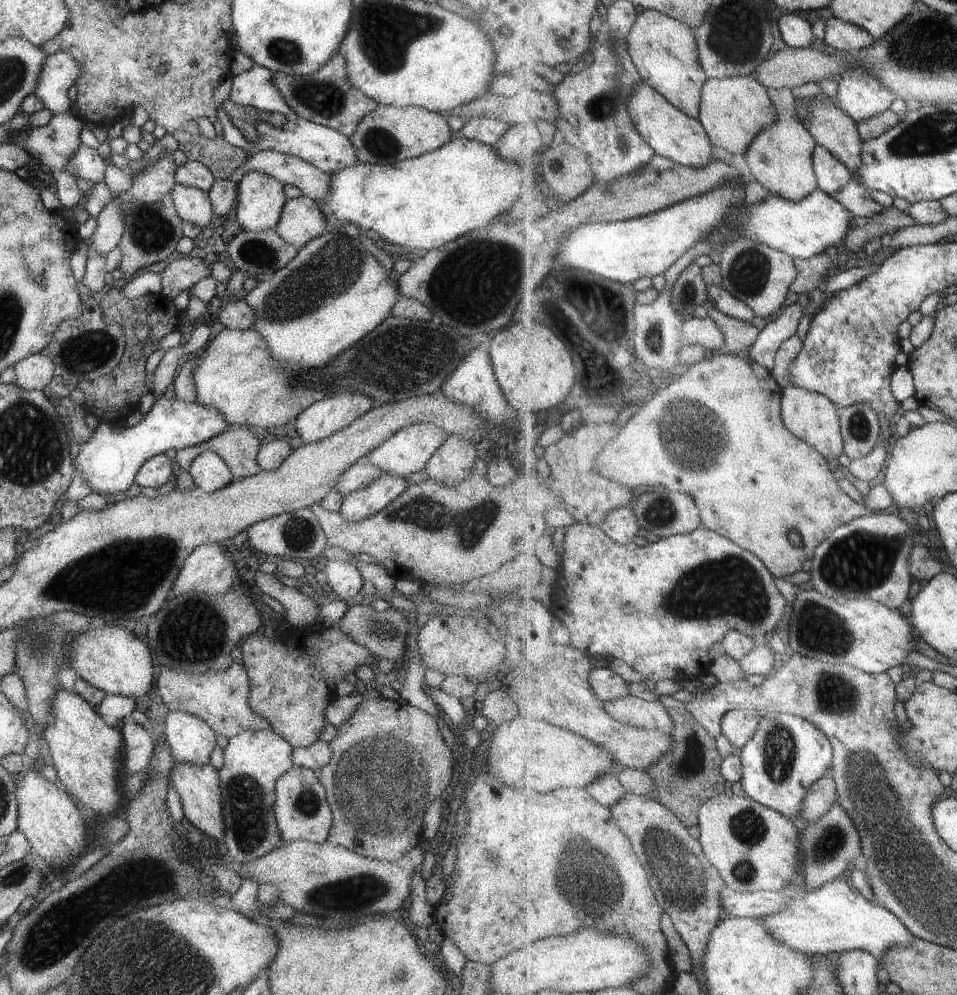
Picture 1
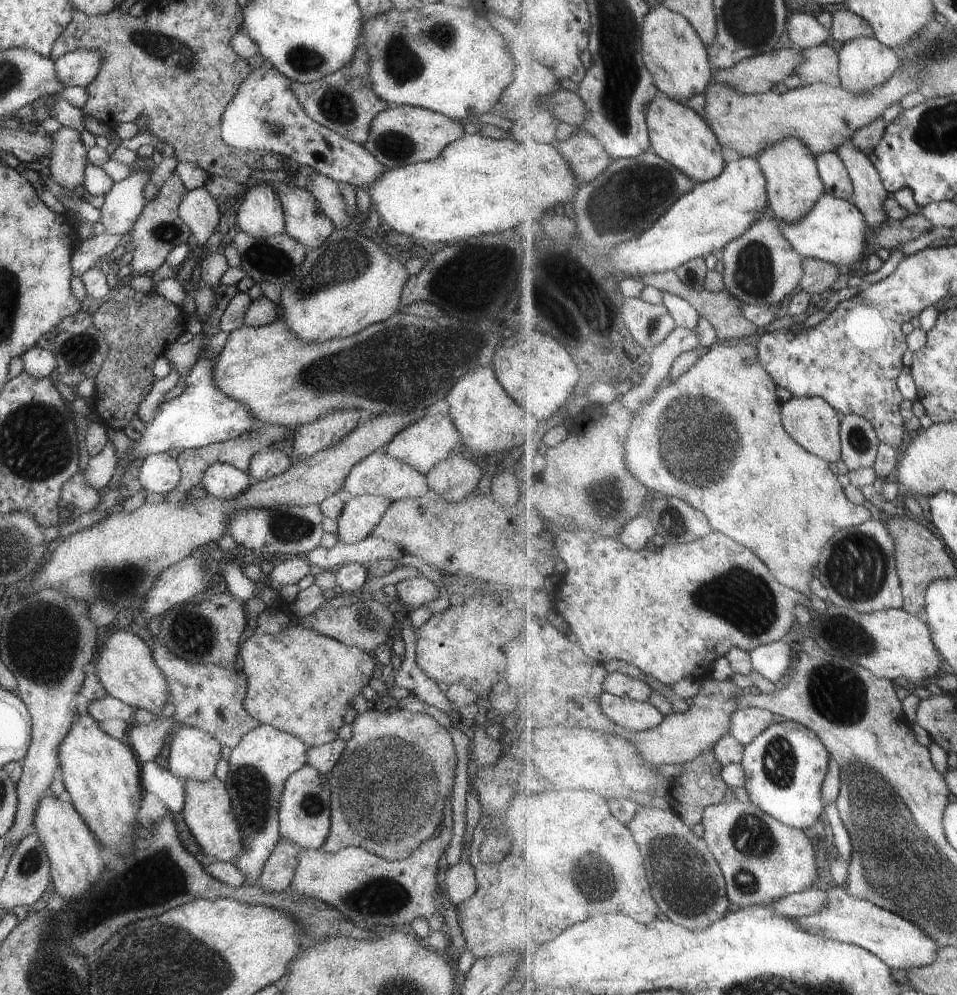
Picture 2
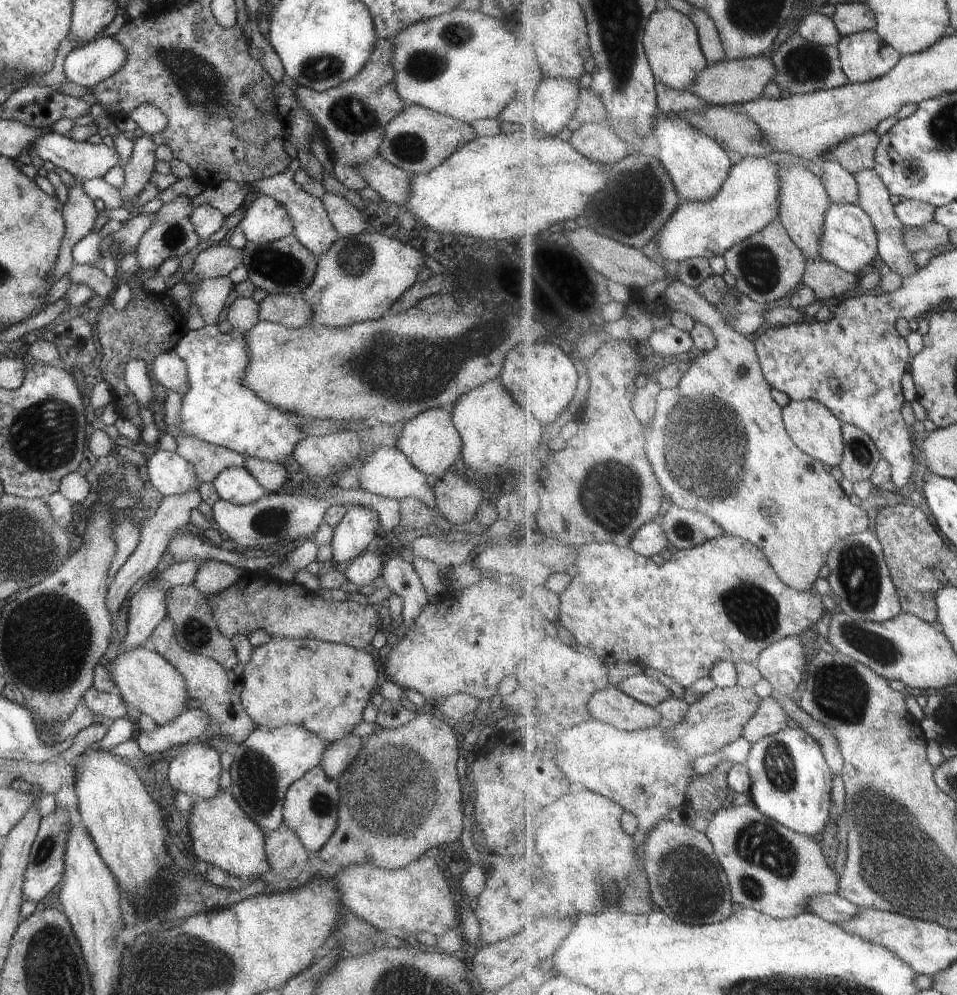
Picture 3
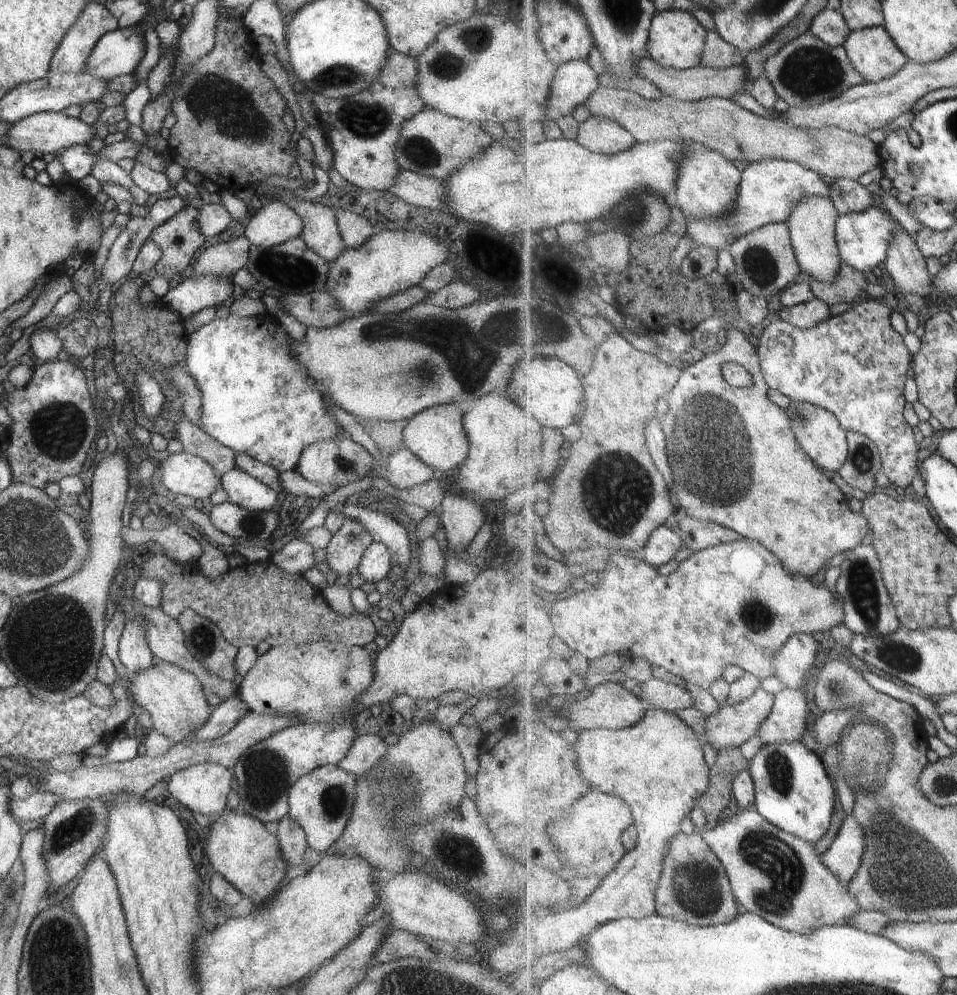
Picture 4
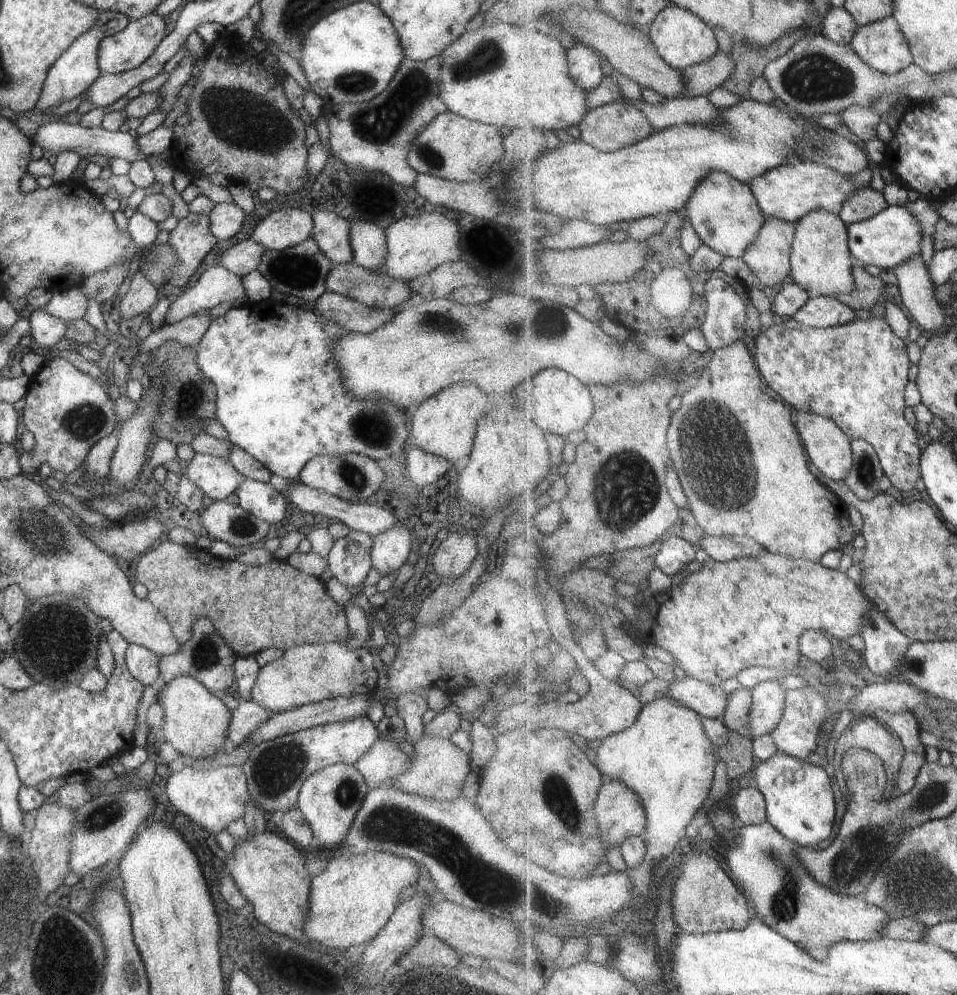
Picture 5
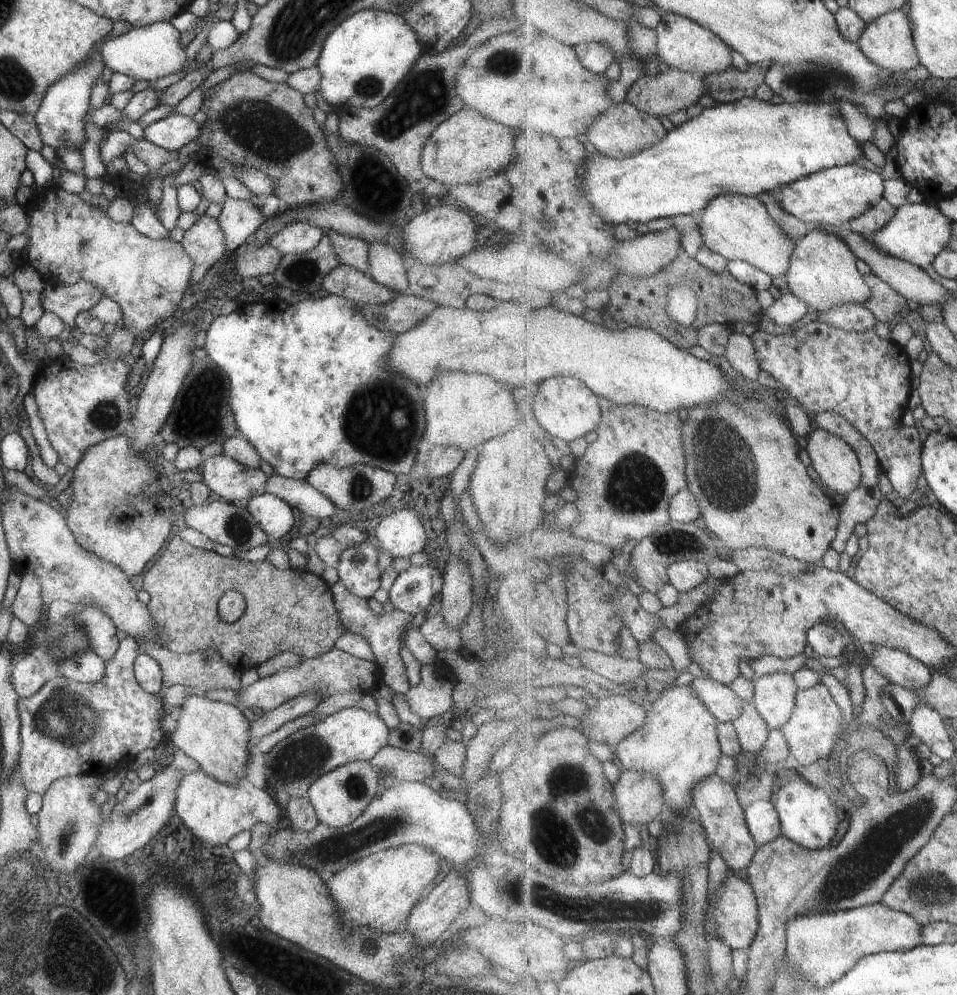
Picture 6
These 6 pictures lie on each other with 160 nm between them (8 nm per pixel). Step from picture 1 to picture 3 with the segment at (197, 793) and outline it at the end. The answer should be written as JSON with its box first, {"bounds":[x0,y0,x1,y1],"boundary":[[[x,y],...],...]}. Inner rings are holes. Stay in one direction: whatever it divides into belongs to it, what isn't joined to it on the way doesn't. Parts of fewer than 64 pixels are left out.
{"bounds":[185,788,270,883],"boundary":[[[219,788],[214,797],[196,800],[189,814],[185,816],[188,816],[189,820],[193,852],[208,866],[220,868],[240,879],[249,878],[250,883],[262,879],[265,876],[263,873],[270,870],[264,853],[265,834],[247,818],[229,792],[221,791]]]}

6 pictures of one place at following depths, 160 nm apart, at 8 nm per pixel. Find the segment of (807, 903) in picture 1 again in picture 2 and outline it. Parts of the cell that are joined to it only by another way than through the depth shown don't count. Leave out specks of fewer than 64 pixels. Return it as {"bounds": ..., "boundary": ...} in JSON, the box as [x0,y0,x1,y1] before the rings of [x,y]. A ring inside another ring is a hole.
{"bounds":[795,885,941,971],"boundary":[[[836,885],[827,892],[828,905],[825,911],[807,918],[795,919],[806,932],[861,945],[869,949],[869,952],[881,957],[881,960],[891,968],[909,971],[912,968],[926,967],[936,962],[941,946],[922,928],[913,924],[913,921],[877,906],[873,901],[852,897],[842,885]]]}

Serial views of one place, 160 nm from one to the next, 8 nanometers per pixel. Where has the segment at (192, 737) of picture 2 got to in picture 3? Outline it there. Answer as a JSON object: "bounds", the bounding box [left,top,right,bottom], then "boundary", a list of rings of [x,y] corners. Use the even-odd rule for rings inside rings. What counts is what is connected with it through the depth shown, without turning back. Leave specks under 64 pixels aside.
{"bounds":[167,740,220,799],"boundary":[[[206,740],[189,741],[168,764],[167,780],[173,790],[195,798],[210,799],[220,788],[219,753]]]}

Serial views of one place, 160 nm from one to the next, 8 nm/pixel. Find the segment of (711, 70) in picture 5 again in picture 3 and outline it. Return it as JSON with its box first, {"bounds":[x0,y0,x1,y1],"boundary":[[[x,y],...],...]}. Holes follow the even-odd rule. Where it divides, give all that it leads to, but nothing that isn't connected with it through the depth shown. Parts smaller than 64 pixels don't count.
{"bounds":[689,6,729,63],"boundary":[[[694,6],[694,12],[689,15],[697,25],[700,33],[702,51],[708,62],[720,63],[729,60],[728,54],[720,37],[715,21],[703,8]]]}

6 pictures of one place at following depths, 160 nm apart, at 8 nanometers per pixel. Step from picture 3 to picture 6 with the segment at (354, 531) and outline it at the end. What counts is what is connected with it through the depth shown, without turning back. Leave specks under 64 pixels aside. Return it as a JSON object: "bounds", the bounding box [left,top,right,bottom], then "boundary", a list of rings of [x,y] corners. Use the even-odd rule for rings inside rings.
{"bounds":[336,540,380,600],"boundary":[[[373,540],[342,550],[336,570],[350,594],[365,600],[372,598],[380,586],[378,552]]]}

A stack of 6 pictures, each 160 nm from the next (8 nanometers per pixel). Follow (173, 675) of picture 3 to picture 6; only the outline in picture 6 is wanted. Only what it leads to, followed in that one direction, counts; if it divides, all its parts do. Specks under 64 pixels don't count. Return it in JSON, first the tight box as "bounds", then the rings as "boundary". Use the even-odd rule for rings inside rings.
{"bounds":[167,692,249,784],"boundary":[[[193,692],[185,696],[179,706],[177,726],[167,739],[167,749],[181,750],[185,756],[198,764],[199,769],[207,776],[225,782],[237,784],[239,776],[244,776],[247,760],[247,742],[249,723],[235,706],[223,702],[211,702],[203,694]]]}

